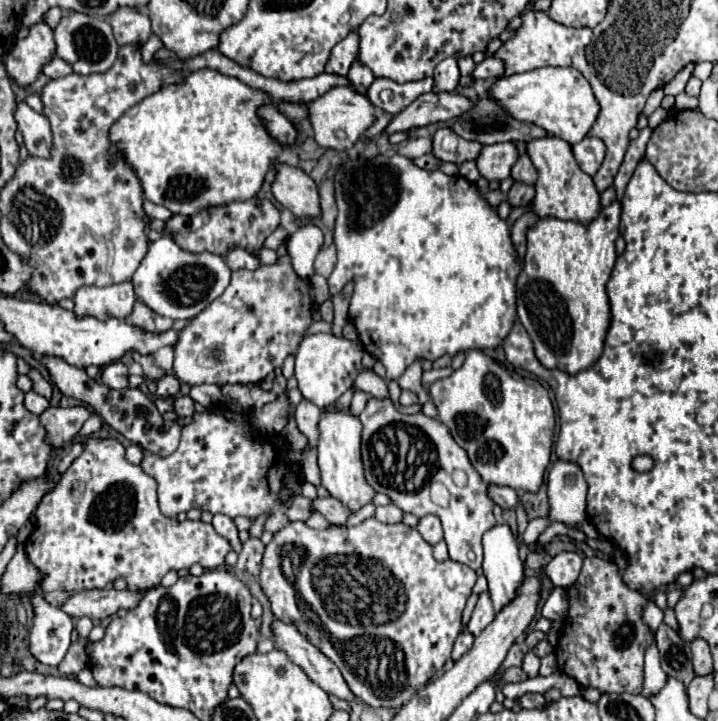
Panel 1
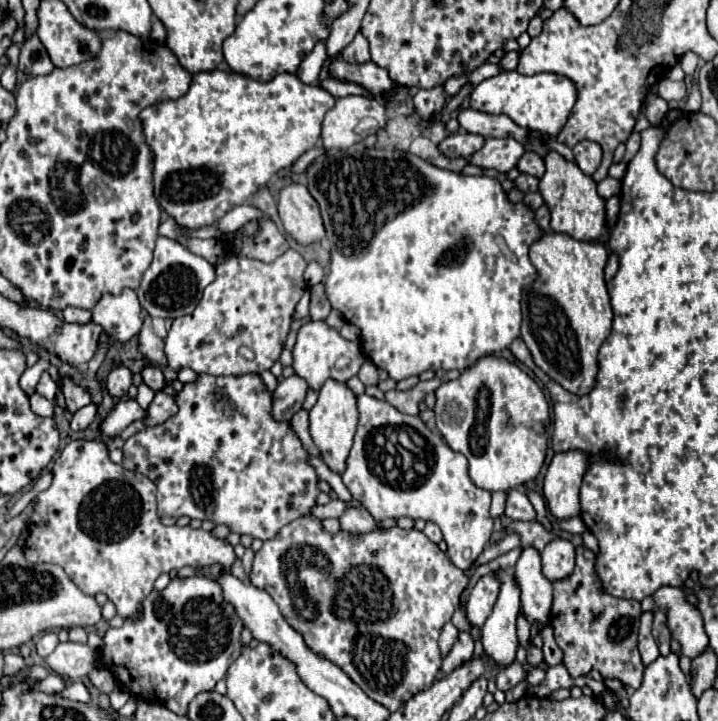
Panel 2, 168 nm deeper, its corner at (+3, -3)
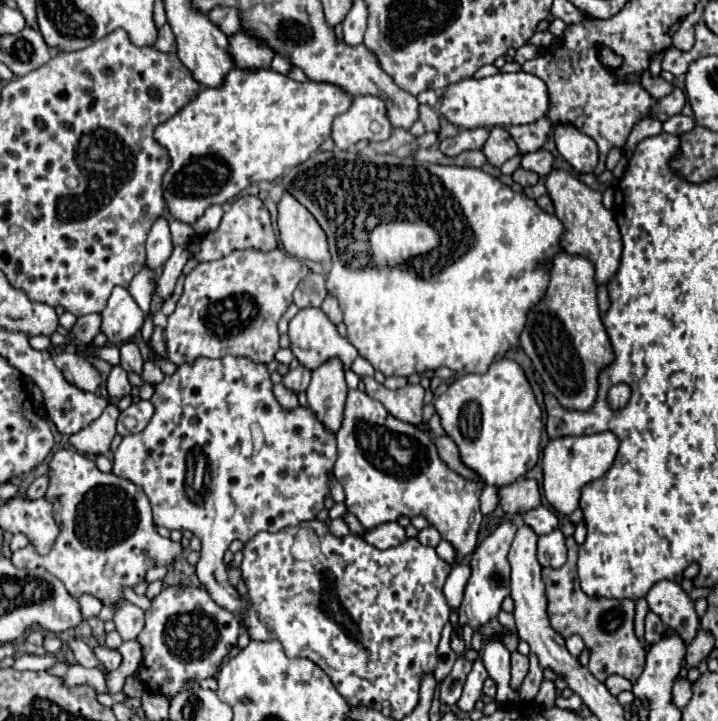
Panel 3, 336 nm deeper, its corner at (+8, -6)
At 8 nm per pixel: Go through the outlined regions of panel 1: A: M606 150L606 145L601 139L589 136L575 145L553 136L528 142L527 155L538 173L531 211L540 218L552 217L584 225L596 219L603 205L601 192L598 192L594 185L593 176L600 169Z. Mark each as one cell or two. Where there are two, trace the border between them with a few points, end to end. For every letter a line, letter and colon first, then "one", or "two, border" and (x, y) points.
A: two, border (571, 145), (571, 151), (577, 164), (592, 176)

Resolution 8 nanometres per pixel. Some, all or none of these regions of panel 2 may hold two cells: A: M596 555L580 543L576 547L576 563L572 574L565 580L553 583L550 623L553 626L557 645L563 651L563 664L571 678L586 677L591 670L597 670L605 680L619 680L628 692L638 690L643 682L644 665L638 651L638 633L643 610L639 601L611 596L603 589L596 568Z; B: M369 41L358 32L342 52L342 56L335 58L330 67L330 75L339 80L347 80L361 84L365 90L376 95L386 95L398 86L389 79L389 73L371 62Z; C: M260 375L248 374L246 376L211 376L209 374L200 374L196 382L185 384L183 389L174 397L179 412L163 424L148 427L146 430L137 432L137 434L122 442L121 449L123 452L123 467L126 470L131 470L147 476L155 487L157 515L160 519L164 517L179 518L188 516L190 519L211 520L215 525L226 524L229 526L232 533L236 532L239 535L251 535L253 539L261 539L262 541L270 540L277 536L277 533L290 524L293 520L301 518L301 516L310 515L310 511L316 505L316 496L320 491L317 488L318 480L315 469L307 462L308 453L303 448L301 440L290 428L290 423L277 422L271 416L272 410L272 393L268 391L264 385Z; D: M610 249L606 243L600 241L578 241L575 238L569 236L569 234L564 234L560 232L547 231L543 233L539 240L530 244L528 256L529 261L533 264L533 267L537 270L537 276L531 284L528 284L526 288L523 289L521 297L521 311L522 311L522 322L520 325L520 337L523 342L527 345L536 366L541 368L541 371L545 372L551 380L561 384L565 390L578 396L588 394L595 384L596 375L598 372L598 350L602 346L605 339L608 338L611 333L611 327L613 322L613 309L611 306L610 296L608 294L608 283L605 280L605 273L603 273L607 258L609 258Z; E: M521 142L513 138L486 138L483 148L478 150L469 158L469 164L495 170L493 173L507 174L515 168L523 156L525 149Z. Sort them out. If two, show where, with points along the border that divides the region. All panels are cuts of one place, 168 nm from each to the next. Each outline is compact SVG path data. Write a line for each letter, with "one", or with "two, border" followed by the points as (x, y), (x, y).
A: one
B: two, border (342, 56), (348, 63), (366, 63), (370, 61)
C: one
D: one
E: one

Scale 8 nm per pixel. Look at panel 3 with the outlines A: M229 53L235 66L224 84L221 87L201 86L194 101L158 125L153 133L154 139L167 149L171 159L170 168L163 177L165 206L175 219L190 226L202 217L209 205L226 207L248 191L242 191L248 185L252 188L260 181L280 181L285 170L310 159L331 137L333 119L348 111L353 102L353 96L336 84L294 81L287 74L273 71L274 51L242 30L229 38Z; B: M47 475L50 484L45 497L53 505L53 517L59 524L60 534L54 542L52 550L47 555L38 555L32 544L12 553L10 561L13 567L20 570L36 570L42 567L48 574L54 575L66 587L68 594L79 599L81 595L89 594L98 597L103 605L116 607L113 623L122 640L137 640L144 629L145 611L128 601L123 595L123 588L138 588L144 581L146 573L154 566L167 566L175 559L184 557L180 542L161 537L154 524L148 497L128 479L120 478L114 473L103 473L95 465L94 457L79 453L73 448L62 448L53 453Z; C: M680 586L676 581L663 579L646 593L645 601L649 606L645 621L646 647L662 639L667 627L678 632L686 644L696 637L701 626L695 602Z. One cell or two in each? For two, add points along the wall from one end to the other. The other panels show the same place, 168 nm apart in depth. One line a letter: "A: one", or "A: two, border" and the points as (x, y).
A: two, border (234, 66), (241, 68), (270, 68)
B: one
C: two, border (649, 610), (659, 618), (667, 626)

